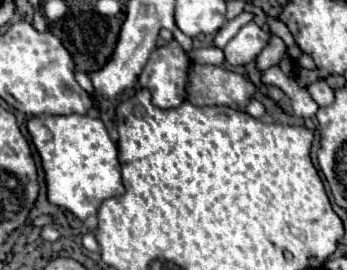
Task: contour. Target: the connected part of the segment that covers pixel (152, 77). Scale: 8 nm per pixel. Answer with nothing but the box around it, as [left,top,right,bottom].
[140,39,192,109]

